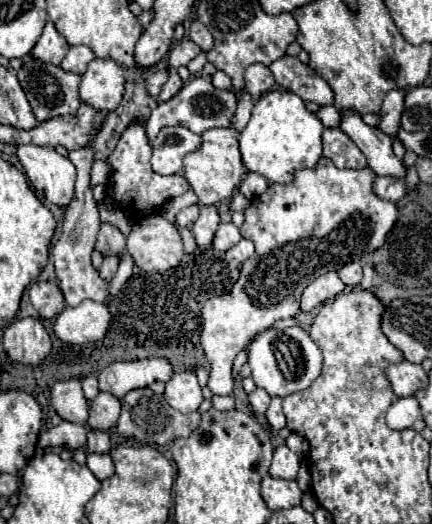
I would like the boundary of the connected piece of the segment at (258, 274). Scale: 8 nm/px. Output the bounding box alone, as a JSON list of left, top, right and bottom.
[201,158,397,396]

